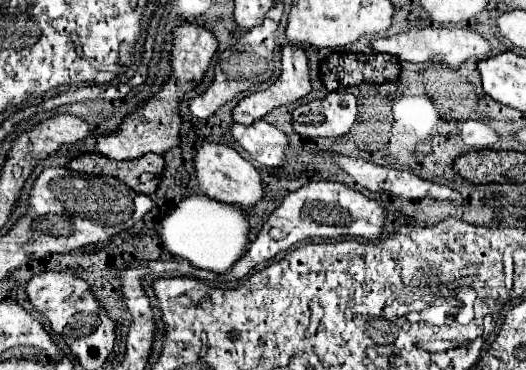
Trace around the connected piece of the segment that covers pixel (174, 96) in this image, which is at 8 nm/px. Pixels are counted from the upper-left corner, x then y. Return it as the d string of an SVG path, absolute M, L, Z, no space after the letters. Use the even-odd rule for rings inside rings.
M185 24L175 30L175 40L173 40L173 74L169 82L163 86L163 90L157 94L157 98L149 100L145 106L141 106L137 112L125 118L121 130L113 136L101 136L97 140L97 152L103 156L109 156L113 160L133 160L139 158L141 154L165 154L167 150L181 146L179 138L179 128L183 124L181 114L179 114L179 102L187 92L191 92L205 76L209 62L213 54L217 52L219 42L211 30L205 30L203 26L197 24ZM173 112L175 112L175 130L173 130Z

